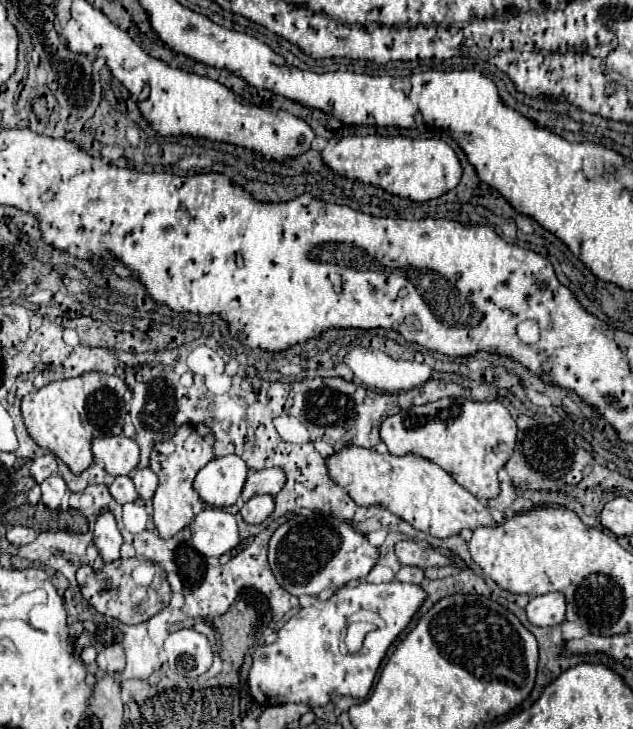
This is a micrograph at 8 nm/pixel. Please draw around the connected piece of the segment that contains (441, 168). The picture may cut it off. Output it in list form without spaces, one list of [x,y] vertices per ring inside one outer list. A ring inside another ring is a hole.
[[[381,135],[333,137],[321,151],[323,163],[337,175],[385,189],[409,201],[429,201],[457,187],[461,163],[455,151],[441,139],[409,139]]]

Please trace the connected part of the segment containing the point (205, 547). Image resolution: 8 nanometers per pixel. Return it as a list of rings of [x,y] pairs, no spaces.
[[[219,507],[203,509],[193,525],[193,547],[205,557],[221,557],[239,543],[235,517]]]

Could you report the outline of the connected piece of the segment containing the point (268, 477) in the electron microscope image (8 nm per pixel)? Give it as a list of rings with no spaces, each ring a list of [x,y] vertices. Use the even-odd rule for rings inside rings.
[[[261,469],[249,473],[243,487],[243,501],[249,501],[255,495],[277,495],[283,487],[283,471],[281,469]]]

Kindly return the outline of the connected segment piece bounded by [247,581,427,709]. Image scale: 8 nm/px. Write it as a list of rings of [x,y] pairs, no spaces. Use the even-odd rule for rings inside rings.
[[[359,581],[355,585],[341,587],[327,601],[315,599],[313,605],[303,607],[279,629],[279,637],[273,645],[263,645],[255,649],[247,681],[251,695],[263,707],[283,703],[307,703],[313,709],[325,707],[335,695],[365,699],[371,691],[373,679],[387,649],[411,623],[425,597],[427,593],[413,583],[389,581],[381,585],[371,585]],[[359,621],[367,625],[375,623],[377,629],[365,635],[361,651],[347,653],[345,641],[359,641]]]

